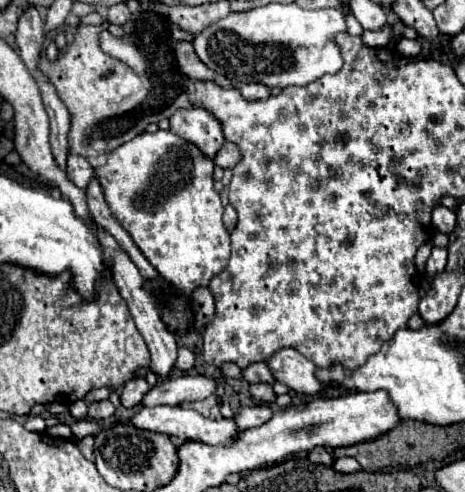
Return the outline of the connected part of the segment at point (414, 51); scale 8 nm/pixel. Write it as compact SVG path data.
M401 38L399 44L397 44L397 50L403 54L403 56L417 56L421 52L421 40L415 38L415 40L407 40L407 38Z

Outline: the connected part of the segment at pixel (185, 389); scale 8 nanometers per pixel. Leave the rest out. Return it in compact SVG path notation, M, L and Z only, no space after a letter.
M183 374L177 378L169 378L161 384L155 384L147 394L145 394L145 406L159 406L159 404L167 404L167 406L175 406L175 404L183 404L183 402L193 402L193 400L205 400L211 394L215 394L217 386L221 384L219 378L213 376L191 376L191 374Z

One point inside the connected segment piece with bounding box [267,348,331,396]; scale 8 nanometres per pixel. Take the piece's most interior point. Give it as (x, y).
(289, 367)

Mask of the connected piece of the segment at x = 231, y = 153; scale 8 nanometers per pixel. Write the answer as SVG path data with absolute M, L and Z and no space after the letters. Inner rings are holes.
M231 142L223 144L223 146L221 146L221 150L217 152L217 156L213 158L215 166L219 166L219 168L233 168L239 160L241 160L239 148L237 148L235 144L231 144Z

